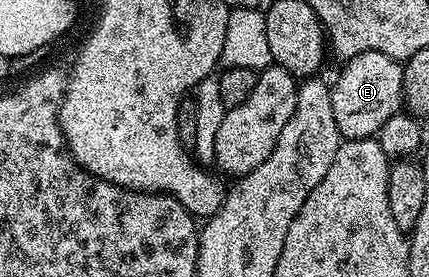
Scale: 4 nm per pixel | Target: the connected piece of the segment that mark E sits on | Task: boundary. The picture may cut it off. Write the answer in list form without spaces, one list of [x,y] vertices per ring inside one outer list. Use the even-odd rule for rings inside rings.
[[[364,51],[349,58],[343,65],[346,66],[339,71],[338,78],[330,85],[332,119],[336,119],[336,127],[341,131],[343,138],[374,137],[378,130],[384,127],[384,123],[388,123],[388,119],[392,119],[392,115],[396,115],[403,108],[403,66],[380,51]]]

